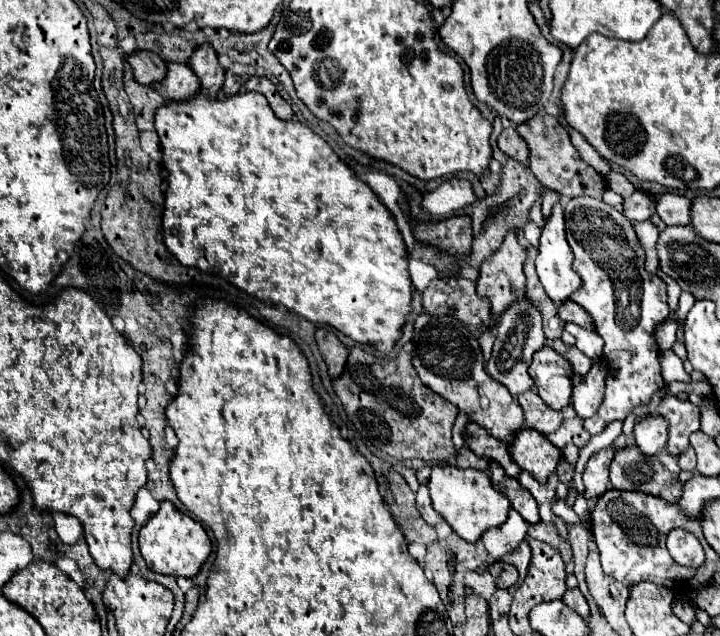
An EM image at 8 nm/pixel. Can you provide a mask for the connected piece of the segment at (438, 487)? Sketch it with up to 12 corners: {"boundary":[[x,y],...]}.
{"boundary":[[433,466],[435,512],[467,542],[507,520],[487,472]]}

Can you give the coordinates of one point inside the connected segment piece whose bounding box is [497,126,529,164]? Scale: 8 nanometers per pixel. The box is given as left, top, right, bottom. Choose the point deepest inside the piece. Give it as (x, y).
(510, 142)

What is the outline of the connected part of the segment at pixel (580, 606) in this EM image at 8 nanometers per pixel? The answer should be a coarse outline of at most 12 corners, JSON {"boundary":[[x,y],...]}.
{"boundary":[[579,588],[565,592],[563,600],[579,616],[589,616],[589,606]]}

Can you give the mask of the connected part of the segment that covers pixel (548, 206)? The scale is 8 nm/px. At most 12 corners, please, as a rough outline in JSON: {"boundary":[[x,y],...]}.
{"boundary":[[550,189],[542,194],[541,211],[546,218],[560,194]]}

